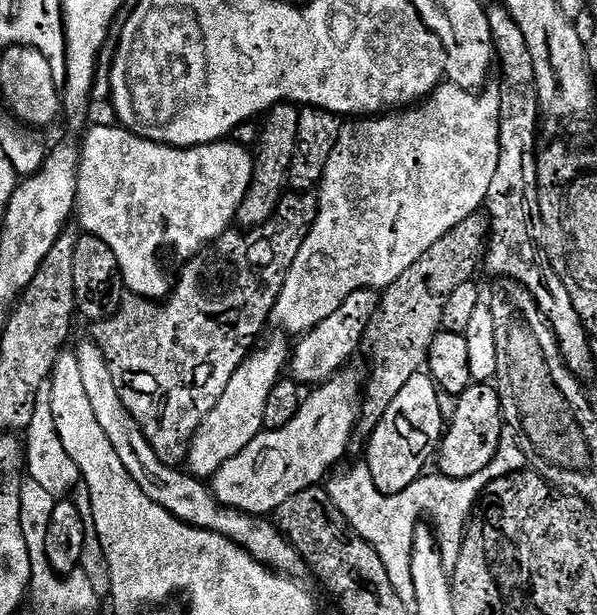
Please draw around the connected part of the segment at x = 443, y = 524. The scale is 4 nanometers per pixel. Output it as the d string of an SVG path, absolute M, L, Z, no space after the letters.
M504 438L493 458L483 470L478 471L463 480L453 480L441 474L423 474L418 477L412 486L400 490L391 496L383 496L382 492L374 484L369 483L367 477L358 468L350 468L347 472L331 475L328 480L328 491L332 502L344 514L346 521L364 538L375 547L384 544L386 554L386 542L394 536L404 538L406 542L408 534L414 534L418 529L422 516L427 512L431 516L432 527L438 538L438 549L442 552L442 562L446 569L452 570L460 558L462 540L466 537L467 523L477 505L482 491L493 480L510 473L521 472L527 467L526 455L512 438Z

